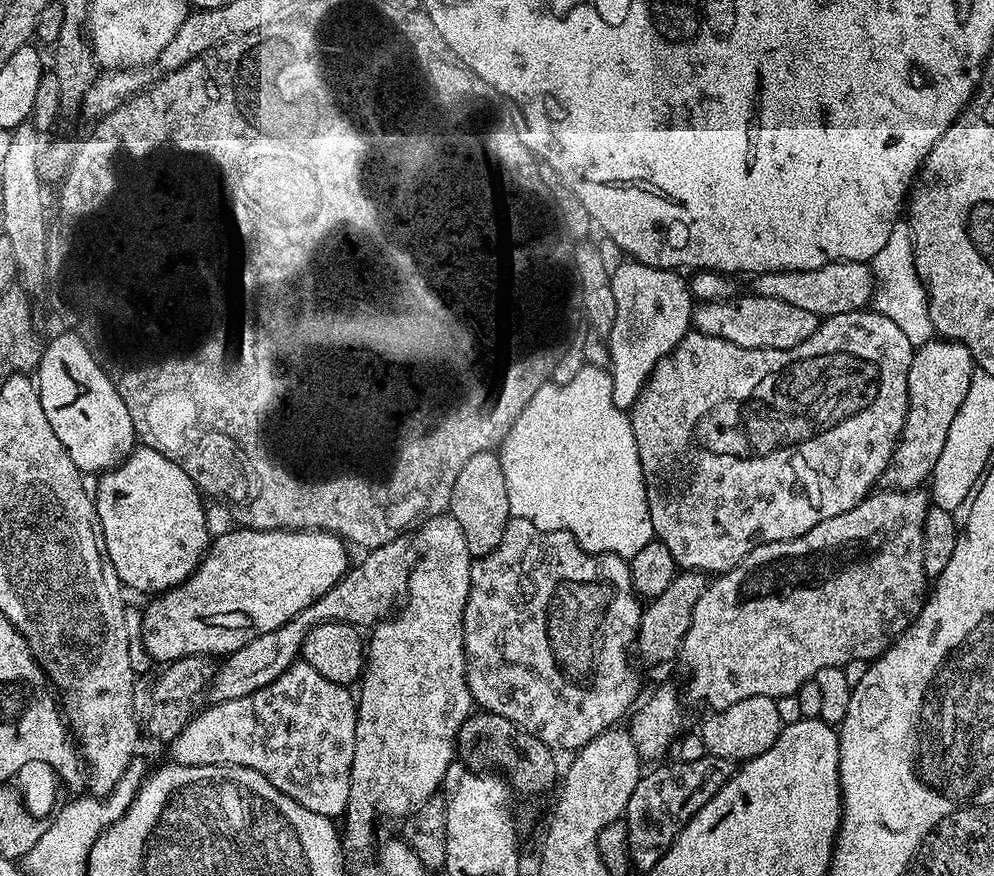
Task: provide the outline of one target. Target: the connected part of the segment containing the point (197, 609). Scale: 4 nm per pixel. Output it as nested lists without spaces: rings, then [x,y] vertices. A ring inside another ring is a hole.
[[[237,526],[233,532],[222,533],[209,543],[204,559],[192,575],[177,588],[149,599],[152,601],[144,617],[138,621],[145,650],[156,662],[171,662],[183,656],[224,658],[256,636],[278,630],[278,626],[290,622],[294,614],[310,606],[344,577],[350,567],[344,543],[341,537],[319,530],[265,530]]]

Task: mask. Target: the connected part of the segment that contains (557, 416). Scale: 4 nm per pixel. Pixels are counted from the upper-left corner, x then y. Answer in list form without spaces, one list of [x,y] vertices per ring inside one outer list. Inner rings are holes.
[[[585,366],[565,385],[551,382],[542,385],[534,394],[534,398],[530,398],[530,402],[524,407],[522,414],[518,414],[518,418],[514,422],[510,434],[504,439],[498,455],[502,462],[502,474],[506,474],[506,494],[510,498],[512,516],[526,518],[535,528],[541,528],[544,532],[553,532],[554,530],[568,532],[586,551],[593,554],[609,552],[615,556],[630,558],[634,554],[638,554],[638,550],[642,550],[642,546],[646,546],[653,540],[654,533],[652,531],[652,523],[650,522],[650,510],[648,509],[648,499],[646,498],[644,475],[642,474],[640,459],[638,458],[638,446],[634,442],[632,422],[629,413],[615,405],[614,398],[611,397],[611,375],[604,368],[603,370]]]

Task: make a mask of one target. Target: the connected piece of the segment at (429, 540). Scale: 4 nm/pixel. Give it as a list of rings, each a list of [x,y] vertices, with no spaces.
[[[451,514],[429,516],[419,525],[420,544],[418,540],[418,559],[412,566],[408,579],[406,599],[399,605],[398,611],[391,618],[385,618],[371,629],[372,637],[366,640],[366,667],[359,681],[360,696],[356,700],[356,737],[354,738],[354,762],[350,774],[350,798],[348,808],[342,817],[342,844],[349,853],[364,852],[372,844],[372,827],[376,824],[376,815],[397,816],[403,818],[413,807],[426,802],[431,796],[437,795],[438,789],[444,783],[446,770],[454,762],[457,755],[456,736],[459,728],[474,712],[474,701],[470,694],[470,686],[466,682],[466,654],[464,653],[464,607],[470,594],[470,570],[473,557],[466,546],[466,538],[462,535],[462,526]]]

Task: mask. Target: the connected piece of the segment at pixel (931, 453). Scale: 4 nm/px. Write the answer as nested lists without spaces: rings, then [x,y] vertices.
[[[933,338],[913,351],[904,429],[882,477],[889,489],[920,488],[923,480],[925,483],[931,477],[942,454],[942,446],[946,446],[950,425],[954,423],[962,402],[966,402],[966,390],[970,390],[973,371],[974,361],[970,350],[956,340]]]

